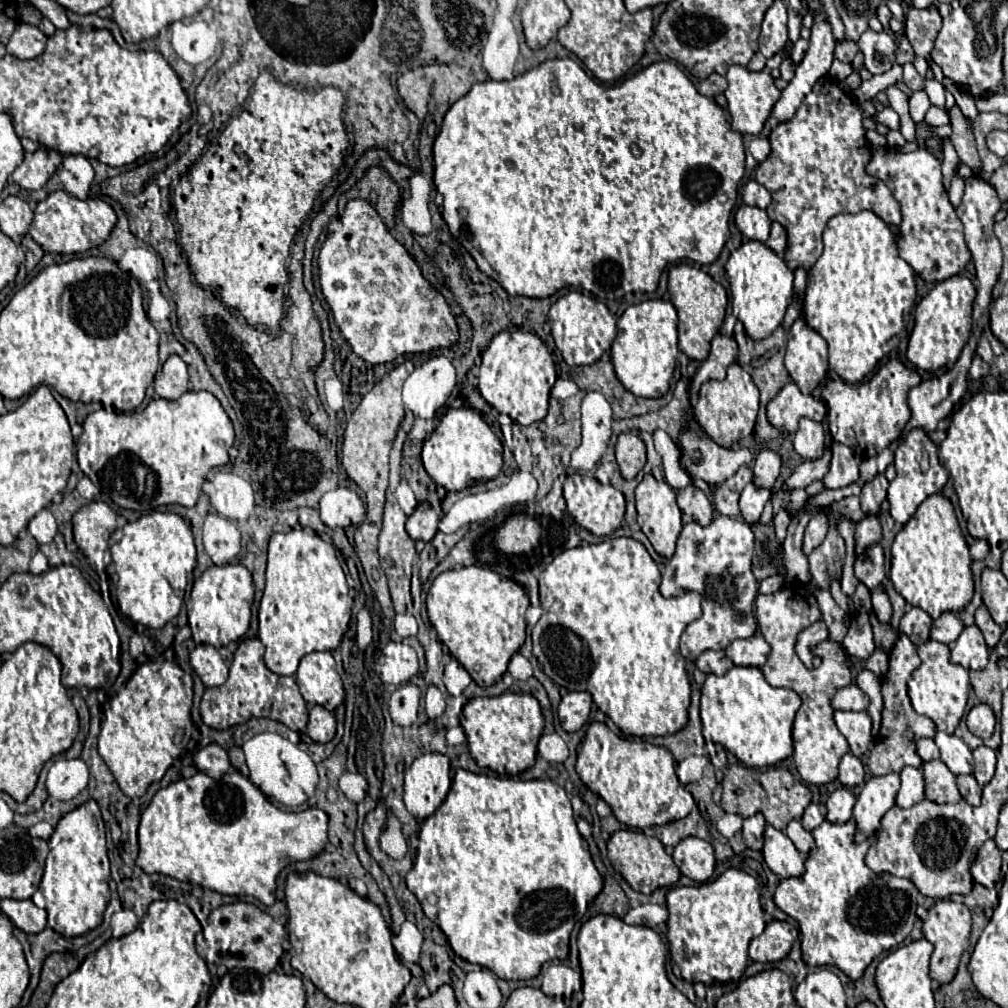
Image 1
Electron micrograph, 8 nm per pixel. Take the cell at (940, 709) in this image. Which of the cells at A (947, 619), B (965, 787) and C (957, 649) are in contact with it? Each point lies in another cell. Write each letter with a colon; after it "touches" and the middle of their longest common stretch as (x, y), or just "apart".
A: touches (940, 642)
B: apart
C: touches (954, 663)

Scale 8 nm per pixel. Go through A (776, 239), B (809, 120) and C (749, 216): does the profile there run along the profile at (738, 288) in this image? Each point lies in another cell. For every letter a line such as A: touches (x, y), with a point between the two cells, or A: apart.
A: touches (772, 249)
B: touches (786, 264)
C: touches (757, 240)

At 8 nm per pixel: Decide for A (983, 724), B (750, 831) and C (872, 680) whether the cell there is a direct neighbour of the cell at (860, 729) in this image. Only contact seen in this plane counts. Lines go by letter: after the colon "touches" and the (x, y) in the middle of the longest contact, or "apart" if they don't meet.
A: apart
B: apart
C: touches (871, 723)

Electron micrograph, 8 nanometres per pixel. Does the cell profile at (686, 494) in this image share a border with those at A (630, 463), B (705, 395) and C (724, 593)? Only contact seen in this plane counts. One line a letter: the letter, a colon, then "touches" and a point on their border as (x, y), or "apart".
A: apart
B: apart
C: touches (702, 524)

